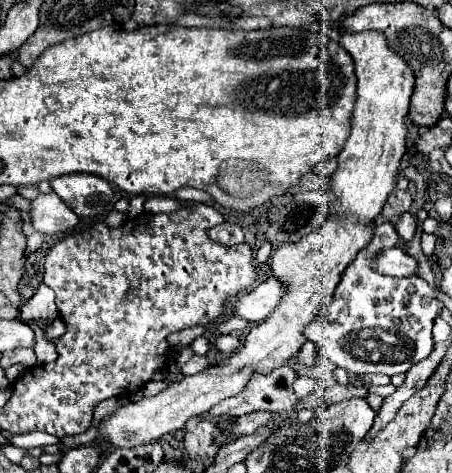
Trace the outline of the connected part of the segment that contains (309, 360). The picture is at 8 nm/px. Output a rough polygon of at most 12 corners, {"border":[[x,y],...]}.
{"border":[[312,340],[298,350],[294,358],[300,366],[316,366],[320,356]]}

